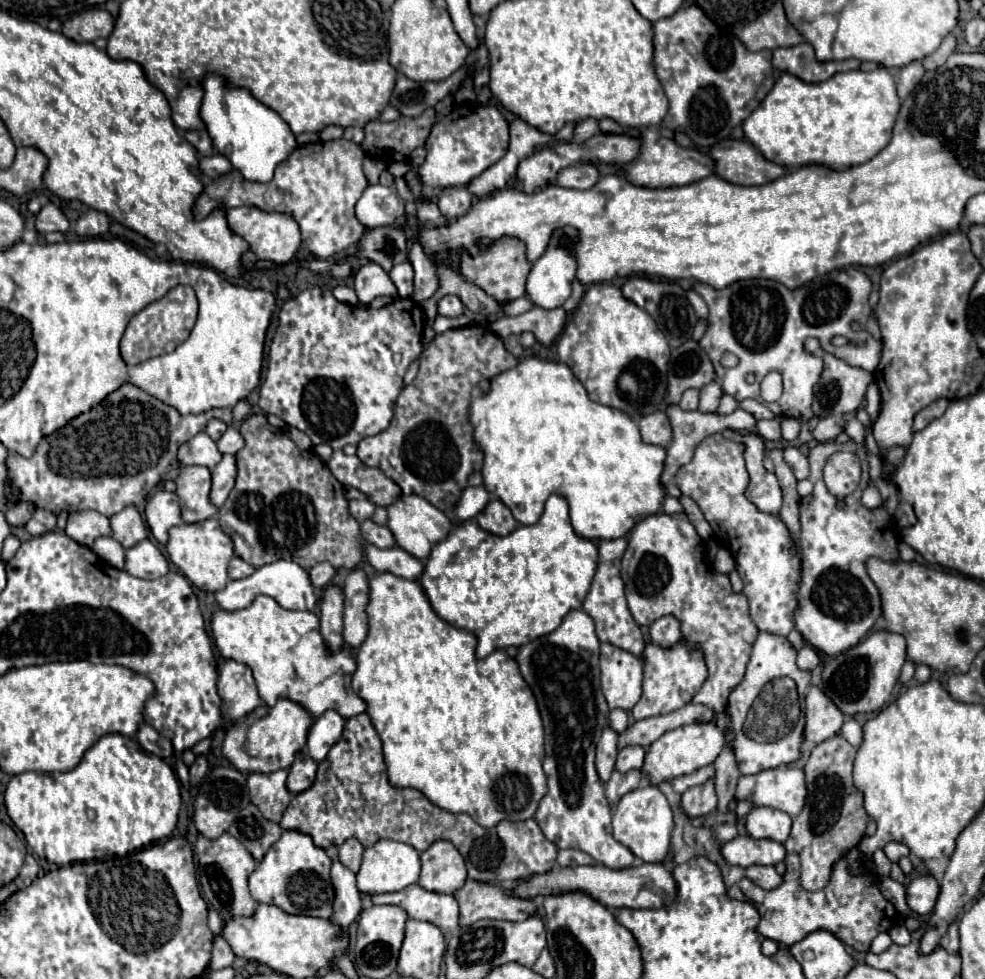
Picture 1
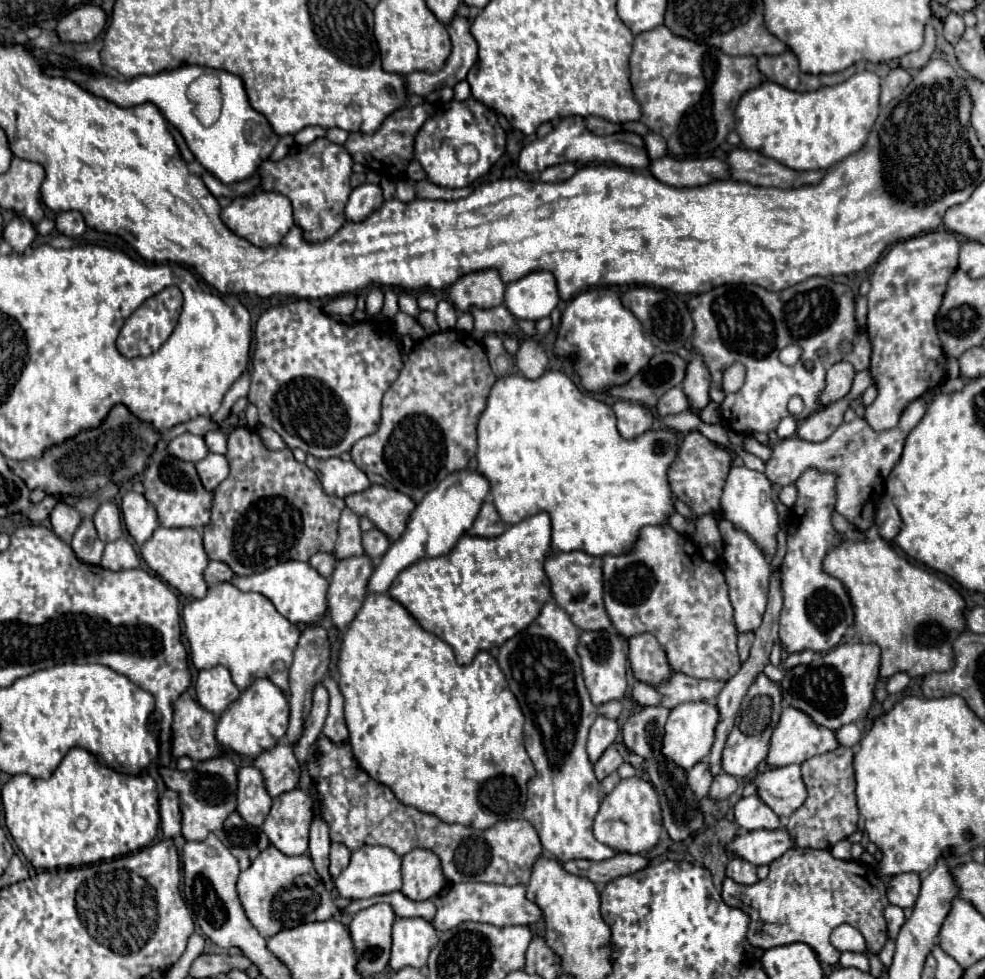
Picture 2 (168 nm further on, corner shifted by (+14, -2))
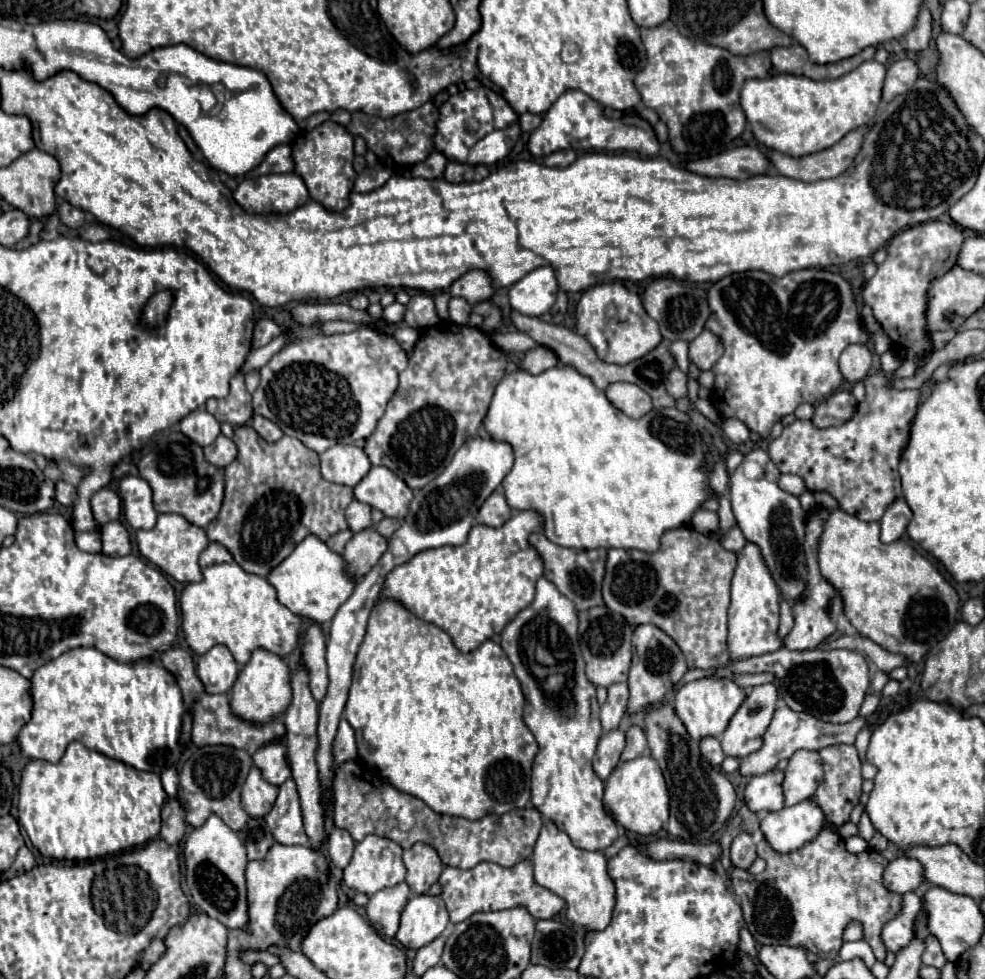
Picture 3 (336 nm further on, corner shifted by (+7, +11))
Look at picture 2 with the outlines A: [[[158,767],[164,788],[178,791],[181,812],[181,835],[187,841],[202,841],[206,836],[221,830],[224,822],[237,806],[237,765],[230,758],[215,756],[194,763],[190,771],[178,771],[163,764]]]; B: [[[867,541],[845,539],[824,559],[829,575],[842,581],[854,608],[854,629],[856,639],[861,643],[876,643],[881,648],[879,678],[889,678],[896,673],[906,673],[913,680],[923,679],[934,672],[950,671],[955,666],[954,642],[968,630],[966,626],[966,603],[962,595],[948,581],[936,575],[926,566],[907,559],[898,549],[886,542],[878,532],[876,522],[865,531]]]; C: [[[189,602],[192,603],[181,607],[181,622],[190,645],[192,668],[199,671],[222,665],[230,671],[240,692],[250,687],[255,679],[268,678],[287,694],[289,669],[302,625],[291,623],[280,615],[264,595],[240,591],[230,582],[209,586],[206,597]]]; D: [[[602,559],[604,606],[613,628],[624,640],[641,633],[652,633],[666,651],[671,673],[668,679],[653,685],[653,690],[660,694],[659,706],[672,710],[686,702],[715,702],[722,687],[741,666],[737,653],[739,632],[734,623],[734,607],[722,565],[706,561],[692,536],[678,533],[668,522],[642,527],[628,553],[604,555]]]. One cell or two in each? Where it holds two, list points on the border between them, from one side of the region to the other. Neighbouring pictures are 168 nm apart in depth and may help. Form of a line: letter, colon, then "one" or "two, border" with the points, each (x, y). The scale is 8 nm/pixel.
A: one
B: one
C: one
D: two, border (671, 670), (680, 670), (685, 674), (700, 679), (720, 679), (725, 683)

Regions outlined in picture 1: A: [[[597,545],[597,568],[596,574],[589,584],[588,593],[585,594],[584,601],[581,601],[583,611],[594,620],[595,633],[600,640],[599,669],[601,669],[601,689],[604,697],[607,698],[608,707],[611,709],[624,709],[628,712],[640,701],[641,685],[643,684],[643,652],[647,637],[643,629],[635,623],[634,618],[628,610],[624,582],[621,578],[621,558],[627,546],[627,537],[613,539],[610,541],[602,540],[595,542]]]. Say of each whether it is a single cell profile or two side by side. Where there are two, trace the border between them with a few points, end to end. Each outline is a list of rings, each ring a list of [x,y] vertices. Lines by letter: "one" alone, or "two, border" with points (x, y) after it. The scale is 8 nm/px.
A: two, border (601, 642), (610, 642), (628, 650), (641, 659)

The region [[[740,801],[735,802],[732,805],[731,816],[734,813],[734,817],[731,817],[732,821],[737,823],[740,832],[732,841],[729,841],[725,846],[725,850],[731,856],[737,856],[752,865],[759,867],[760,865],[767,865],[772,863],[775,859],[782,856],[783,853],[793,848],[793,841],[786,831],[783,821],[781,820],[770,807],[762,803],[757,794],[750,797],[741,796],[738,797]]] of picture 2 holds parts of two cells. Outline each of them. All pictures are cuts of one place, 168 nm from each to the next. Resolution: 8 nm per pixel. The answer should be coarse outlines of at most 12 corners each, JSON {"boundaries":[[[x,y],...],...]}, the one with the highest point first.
{"boundaries":[[[757,794],[738,797],[732,821],[740,831],[776,831],[783,825]],[[784,825],[740,831],[725,846],[756,868],[791,848]]]}

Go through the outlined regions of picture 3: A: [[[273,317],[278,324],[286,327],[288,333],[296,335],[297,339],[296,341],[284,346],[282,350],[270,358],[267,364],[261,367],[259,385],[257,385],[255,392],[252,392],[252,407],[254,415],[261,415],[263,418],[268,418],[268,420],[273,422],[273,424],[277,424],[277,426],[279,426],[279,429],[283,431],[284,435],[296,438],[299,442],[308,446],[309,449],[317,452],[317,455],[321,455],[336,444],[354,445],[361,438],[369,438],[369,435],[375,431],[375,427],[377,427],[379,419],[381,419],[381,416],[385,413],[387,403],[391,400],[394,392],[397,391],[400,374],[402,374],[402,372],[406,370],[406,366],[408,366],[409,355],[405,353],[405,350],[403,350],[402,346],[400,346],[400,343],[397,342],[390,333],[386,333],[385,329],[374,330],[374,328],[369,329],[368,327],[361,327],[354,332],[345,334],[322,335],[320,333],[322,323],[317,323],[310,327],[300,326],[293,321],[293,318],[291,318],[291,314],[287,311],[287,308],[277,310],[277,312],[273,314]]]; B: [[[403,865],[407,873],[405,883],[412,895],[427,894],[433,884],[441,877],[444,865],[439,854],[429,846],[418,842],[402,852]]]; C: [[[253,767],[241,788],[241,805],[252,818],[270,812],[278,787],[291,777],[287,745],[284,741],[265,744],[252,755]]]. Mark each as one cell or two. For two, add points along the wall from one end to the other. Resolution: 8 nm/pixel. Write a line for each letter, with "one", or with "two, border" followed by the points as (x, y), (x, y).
A: one
B: one
C: two, border (254, 766), (267, 781), (278, 786)

